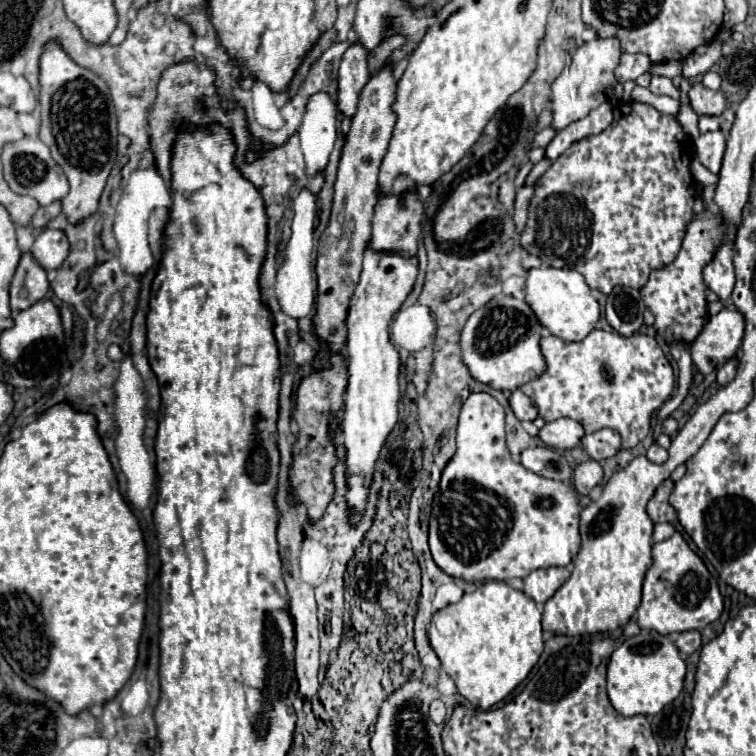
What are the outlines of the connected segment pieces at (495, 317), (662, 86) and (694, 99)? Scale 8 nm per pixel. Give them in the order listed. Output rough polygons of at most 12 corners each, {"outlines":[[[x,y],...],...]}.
{"outlines":[[[496,296],[462,330],[474,380],[514,392],[546,372],[546,328]],[[652,76],[650,92],[678,98],[670,78]],[[702,84],[690,88],[692,110],[698,116],[720,116],[722,94]]]}

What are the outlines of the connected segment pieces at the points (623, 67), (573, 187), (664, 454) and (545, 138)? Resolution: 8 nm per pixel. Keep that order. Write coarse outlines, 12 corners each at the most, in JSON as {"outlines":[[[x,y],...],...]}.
{"outlines":[[[624,52],[616,80],[636,80],[652,66],[648,54]],[[618,104],[542,174],[522,248],[642,290],[692,218],[676,116]],[[652,444],[646,456],[652,462],[662,464],[668,460],[668,450]],[[552,126],[536,134],[532,146],[548,146],[556,130]]]}

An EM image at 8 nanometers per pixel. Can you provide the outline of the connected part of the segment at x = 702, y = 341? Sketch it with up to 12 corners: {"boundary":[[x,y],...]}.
{"boundary":[[722,308],[690,346],[692,362],[708,376],[734,358],[744,316]]}

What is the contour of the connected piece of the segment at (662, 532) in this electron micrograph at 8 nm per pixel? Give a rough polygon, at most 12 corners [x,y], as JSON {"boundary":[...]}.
{"boundary":[[670,522],[654,524],[654,542],[670,538],[676,530]]}

